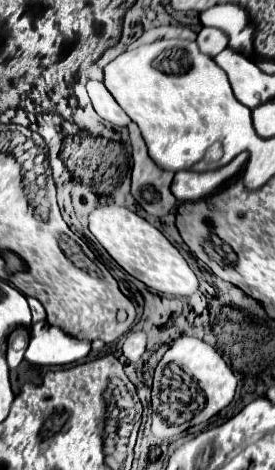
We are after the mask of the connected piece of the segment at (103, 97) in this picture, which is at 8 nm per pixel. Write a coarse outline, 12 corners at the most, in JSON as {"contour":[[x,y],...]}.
{"contour":[[89,81],[87,93],[97,115],[113,125],[131,123],[101,81]]}

